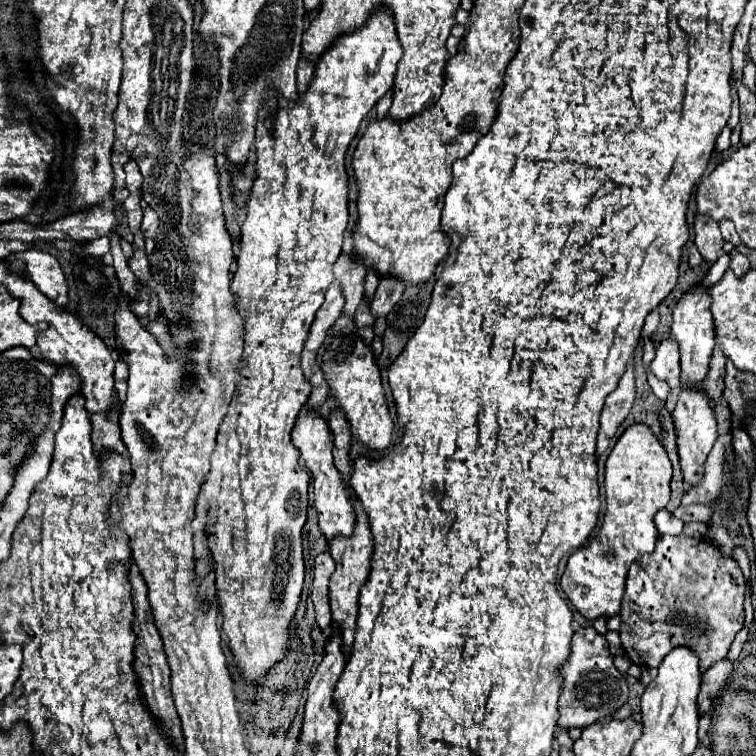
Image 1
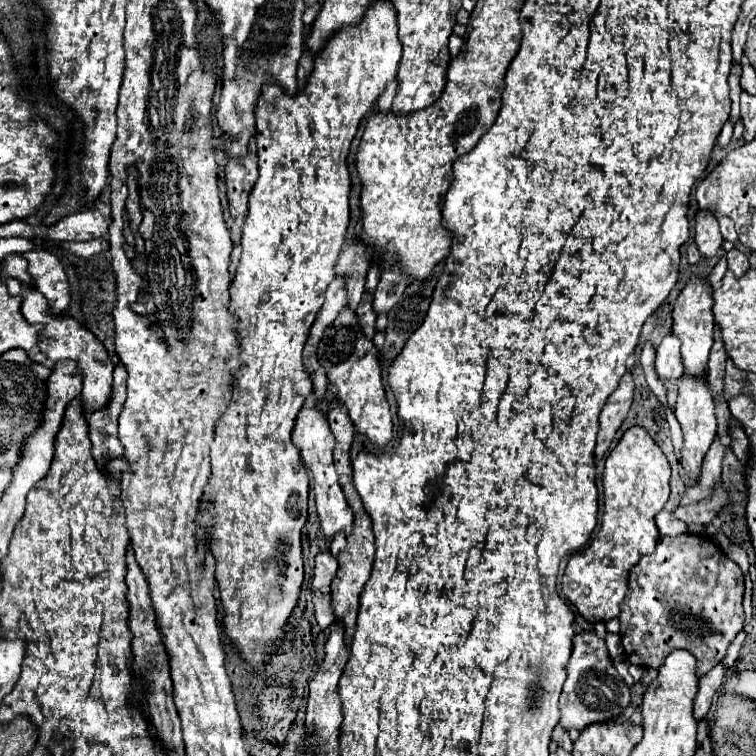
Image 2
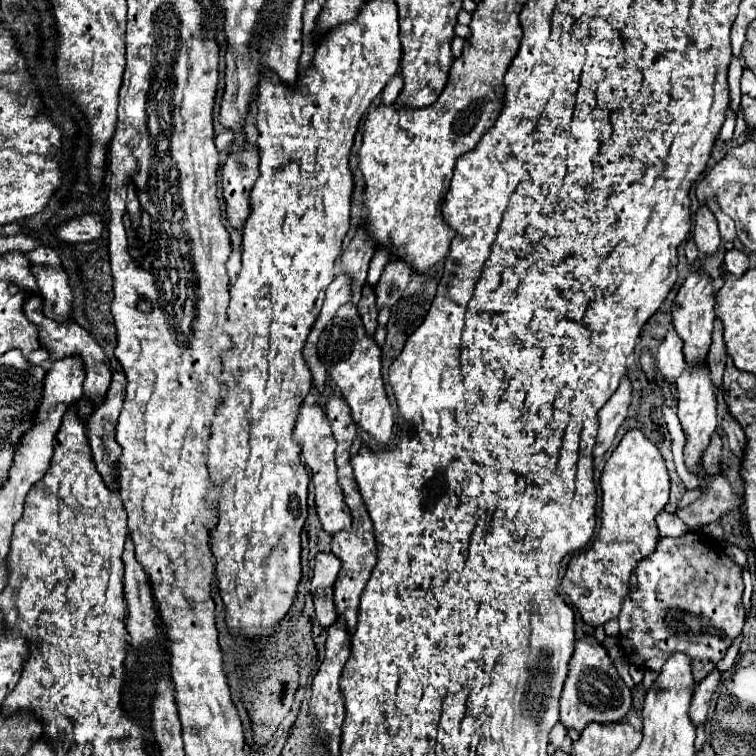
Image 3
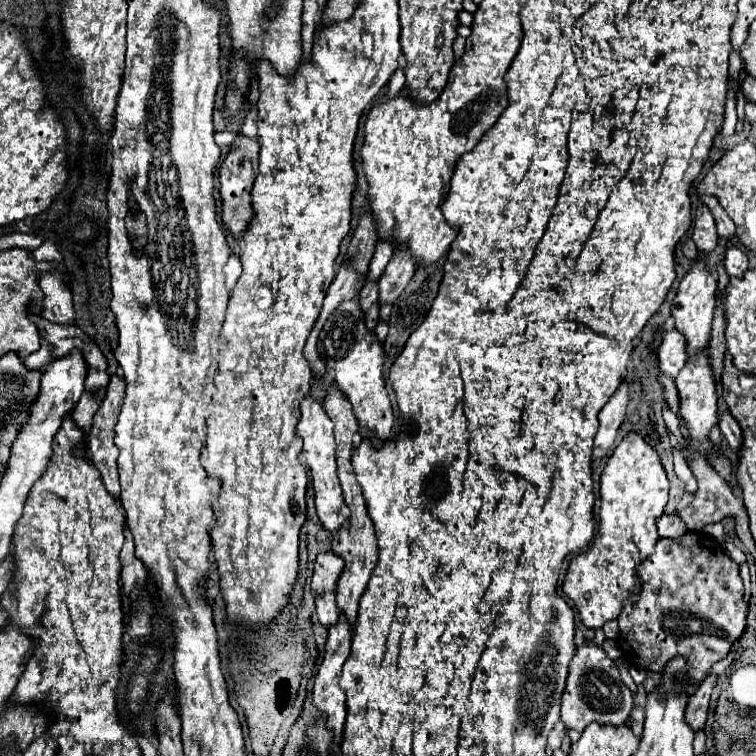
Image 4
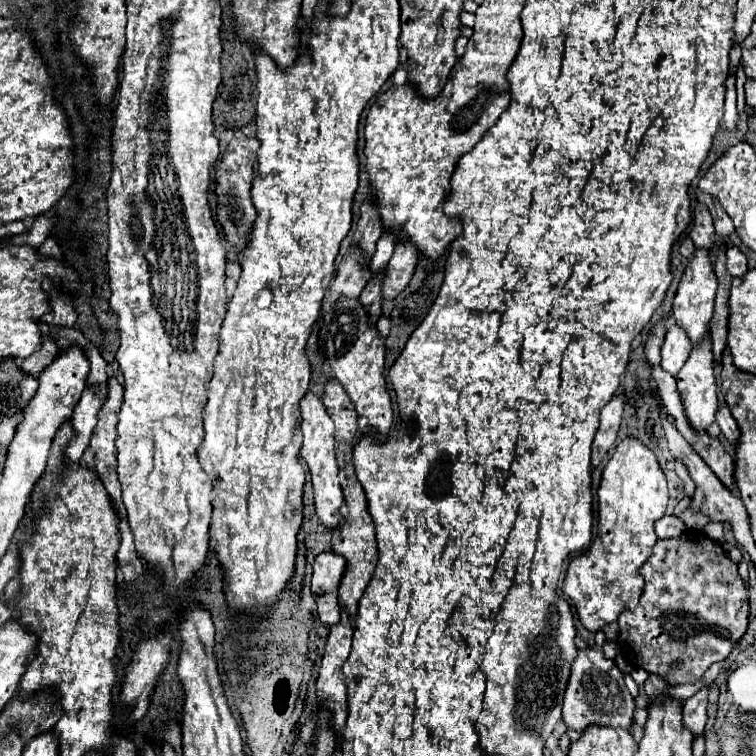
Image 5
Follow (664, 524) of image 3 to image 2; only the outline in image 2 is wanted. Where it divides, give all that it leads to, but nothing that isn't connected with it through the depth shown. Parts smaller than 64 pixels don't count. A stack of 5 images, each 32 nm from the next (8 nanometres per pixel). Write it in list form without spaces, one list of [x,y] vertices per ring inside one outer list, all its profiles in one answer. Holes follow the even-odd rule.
[[[662,510],[656,514],[656,526],[660,530],[662,536],[680,536],[682,532],[686,532],[686,524],[678,518],[674,518],[670,512]]]

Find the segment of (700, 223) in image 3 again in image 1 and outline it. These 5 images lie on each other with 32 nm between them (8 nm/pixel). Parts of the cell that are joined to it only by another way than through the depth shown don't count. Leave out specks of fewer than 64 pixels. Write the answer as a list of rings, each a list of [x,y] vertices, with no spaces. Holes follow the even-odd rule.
[[[698,216],[694,222],[694,234],[696,234],[694,242],[702,258],[708,262],[716,262],[724,246],[724,238],[720,234],[718,222],[710,220],[708,216]]]

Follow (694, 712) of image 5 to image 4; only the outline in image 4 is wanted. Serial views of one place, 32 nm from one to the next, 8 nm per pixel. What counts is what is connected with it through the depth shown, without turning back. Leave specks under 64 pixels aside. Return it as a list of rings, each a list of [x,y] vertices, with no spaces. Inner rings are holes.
[[[708,676],[700,686],[698,690],[690,696],[688,700],[688,708],[686,708],[686,720],[688,724],[694,728],[694,730],[700,730],[704,728],[706,724],[706,714],[708,714],[708,706],[710,706],[710,694],[712,694],[712,688],[716,686],[716,680],[718,676]]]

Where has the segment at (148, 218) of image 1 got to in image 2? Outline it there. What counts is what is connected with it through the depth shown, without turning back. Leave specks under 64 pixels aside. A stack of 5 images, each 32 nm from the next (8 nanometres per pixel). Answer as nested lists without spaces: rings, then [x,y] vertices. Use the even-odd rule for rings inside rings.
[[[144,210],[144,220],[140,224],[140,234],[144,238],[150,239],[154,236],[154,230],[156,230],[156,218],[154,218],[154,214],[150,210]]]

